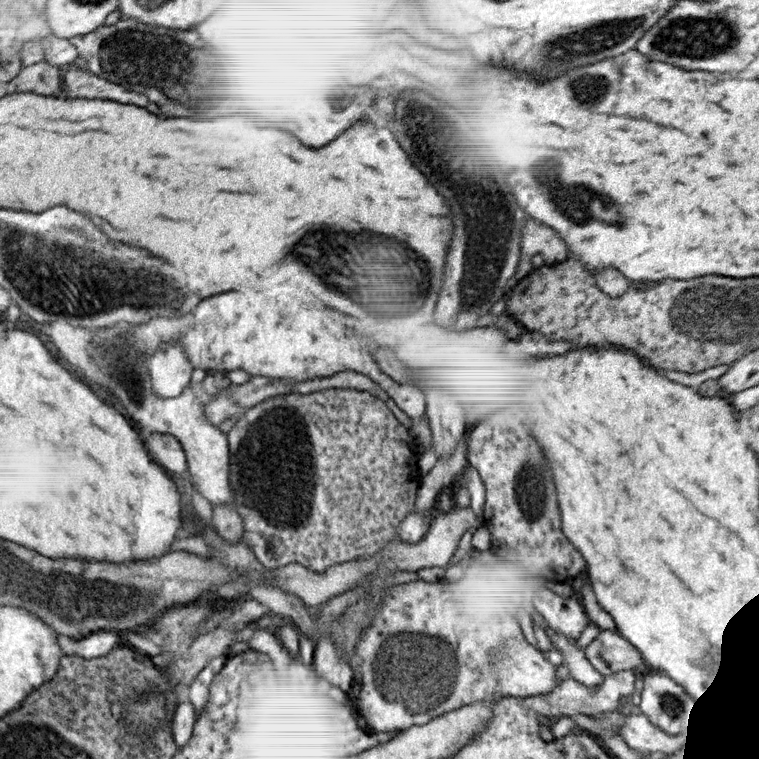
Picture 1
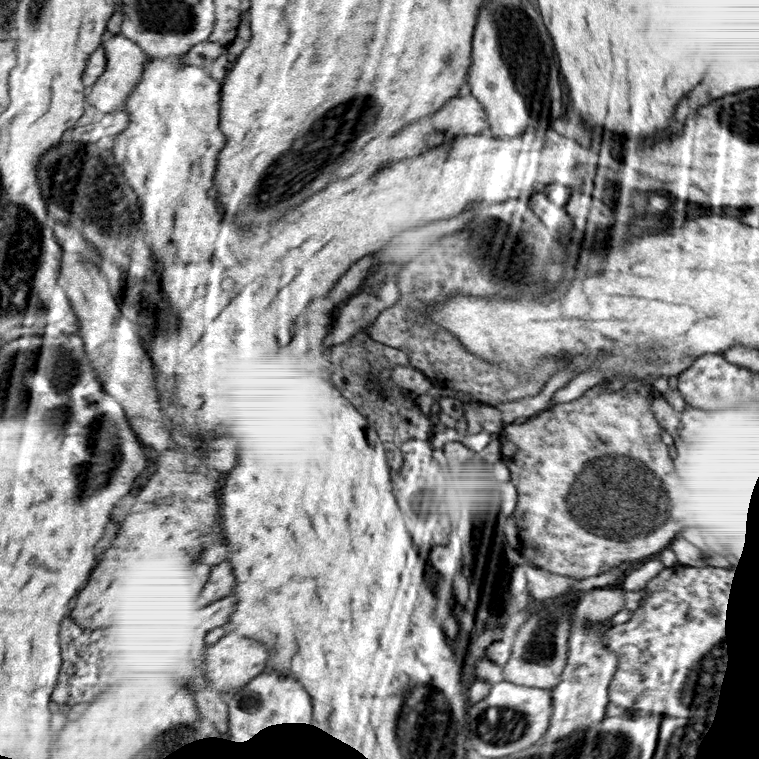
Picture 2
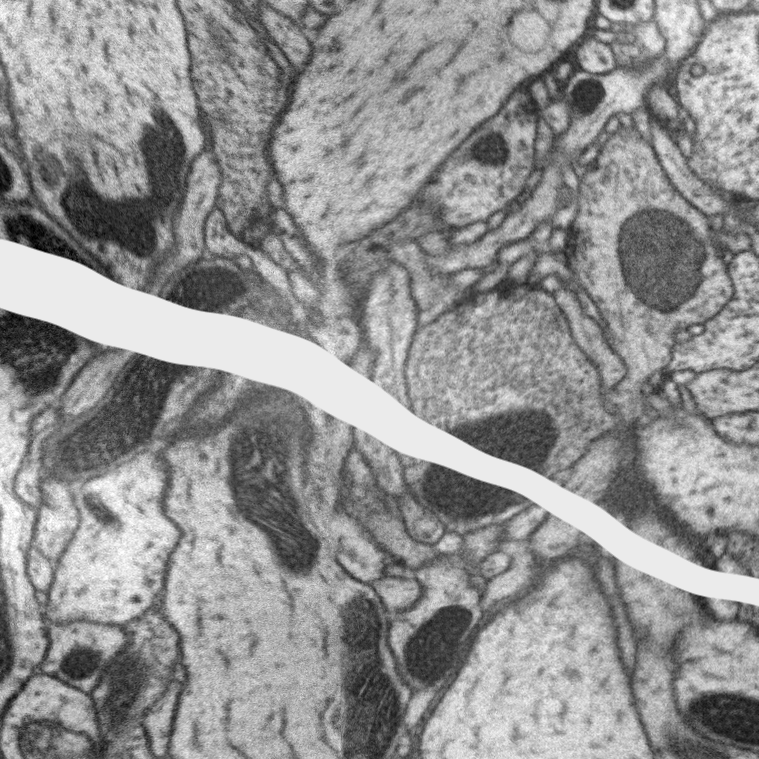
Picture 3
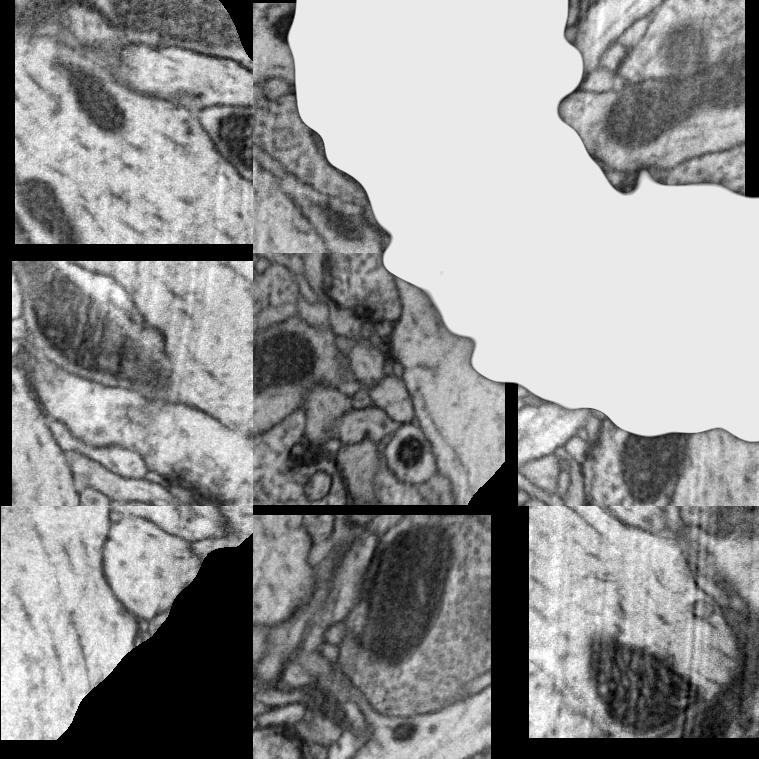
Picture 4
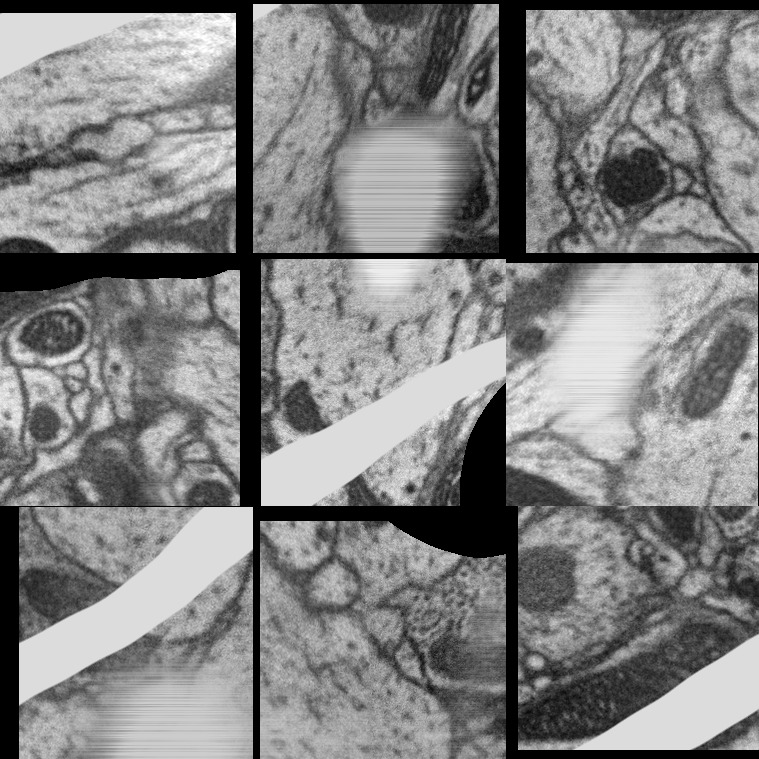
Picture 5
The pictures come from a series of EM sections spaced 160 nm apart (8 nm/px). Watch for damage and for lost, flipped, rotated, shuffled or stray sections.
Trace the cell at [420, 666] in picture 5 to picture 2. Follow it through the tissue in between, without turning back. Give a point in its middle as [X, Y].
[218, 584]

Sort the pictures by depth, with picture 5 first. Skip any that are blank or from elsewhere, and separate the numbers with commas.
5, 2, 3, 1, 4

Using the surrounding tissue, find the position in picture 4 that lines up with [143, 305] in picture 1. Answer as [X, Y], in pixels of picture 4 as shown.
[138, 393]

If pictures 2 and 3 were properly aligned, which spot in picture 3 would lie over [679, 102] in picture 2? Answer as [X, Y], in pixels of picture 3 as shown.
[622, 697]

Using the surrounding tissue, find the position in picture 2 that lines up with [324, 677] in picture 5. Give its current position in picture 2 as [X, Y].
[319, 574]

